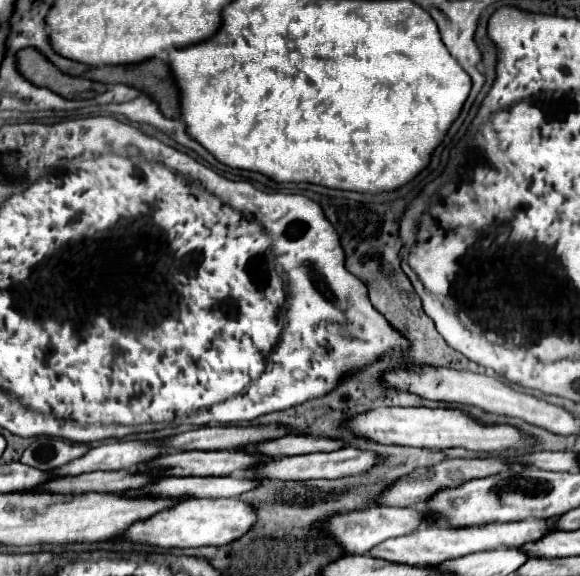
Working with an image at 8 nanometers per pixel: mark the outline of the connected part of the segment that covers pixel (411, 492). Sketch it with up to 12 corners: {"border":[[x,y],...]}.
{"border":[[498,458],[416,468],[376,496],[376,506],[424,504],[440,488],[512,468]]}

